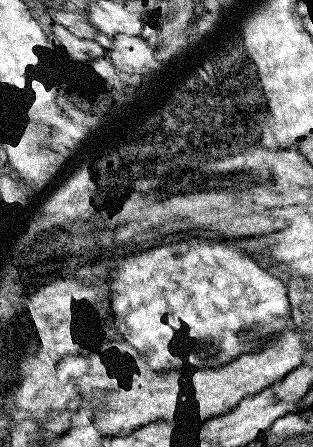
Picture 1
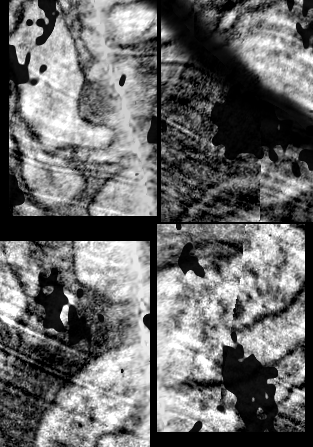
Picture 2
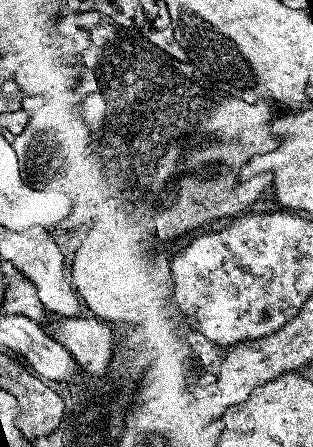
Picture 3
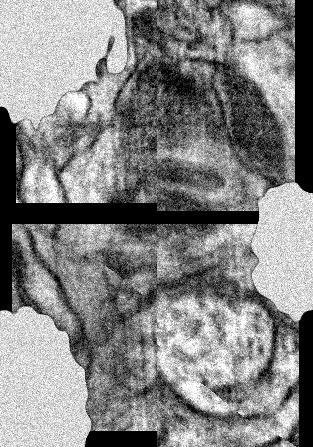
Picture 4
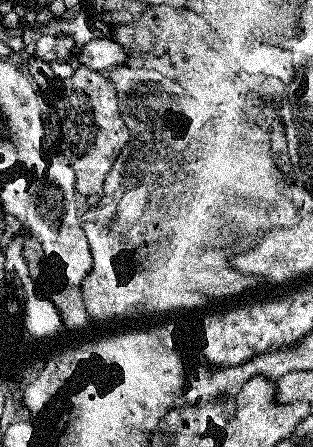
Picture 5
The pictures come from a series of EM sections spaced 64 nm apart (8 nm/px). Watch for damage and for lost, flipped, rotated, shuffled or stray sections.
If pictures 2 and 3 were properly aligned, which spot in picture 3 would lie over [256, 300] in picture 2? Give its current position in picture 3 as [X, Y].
[289, 291]

